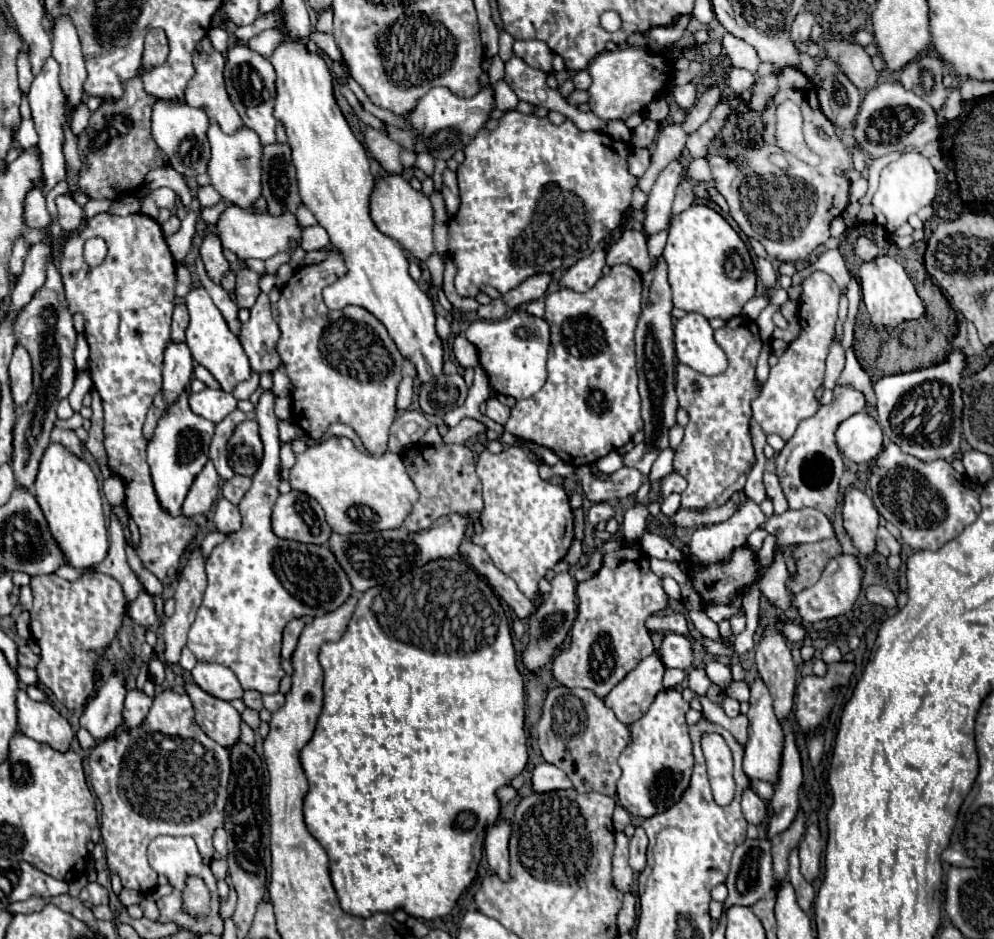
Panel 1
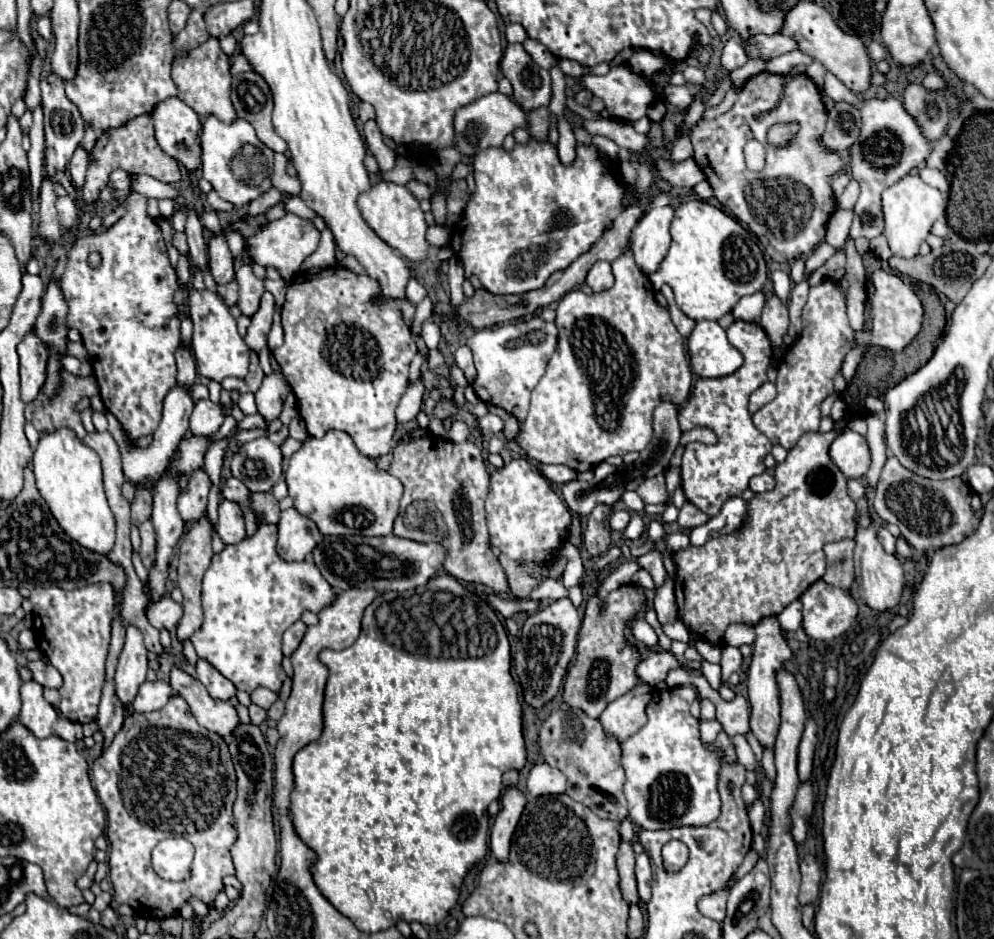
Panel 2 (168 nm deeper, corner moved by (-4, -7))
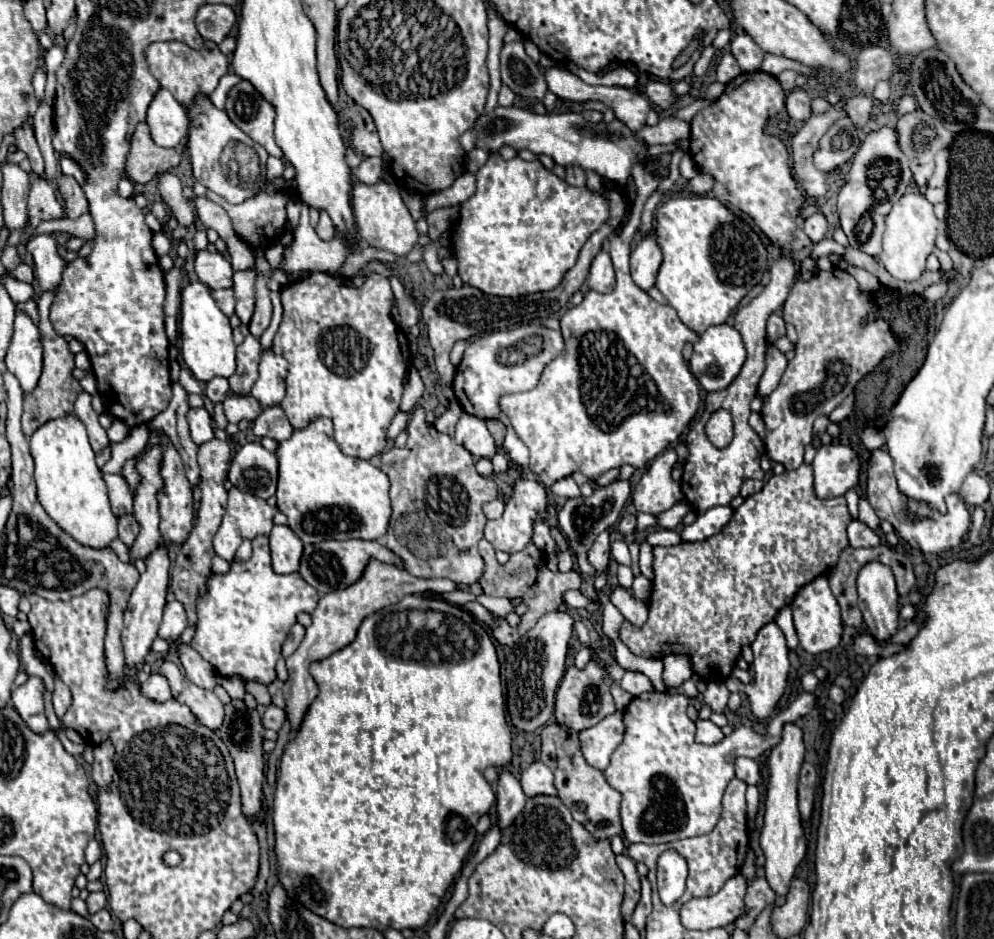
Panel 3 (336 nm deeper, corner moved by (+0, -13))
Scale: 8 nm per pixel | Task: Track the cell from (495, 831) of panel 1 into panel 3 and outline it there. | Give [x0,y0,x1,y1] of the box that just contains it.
[496,770,526,832]

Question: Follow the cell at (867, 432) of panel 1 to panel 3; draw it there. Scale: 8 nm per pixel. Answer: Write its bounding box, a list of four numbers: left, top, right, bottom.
[814,444,860,498]

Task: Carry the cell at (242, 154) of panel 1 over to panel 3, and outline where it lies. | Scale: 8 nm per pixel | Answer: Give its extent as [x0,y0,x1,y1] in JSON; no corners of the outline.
[188,96,266,204]

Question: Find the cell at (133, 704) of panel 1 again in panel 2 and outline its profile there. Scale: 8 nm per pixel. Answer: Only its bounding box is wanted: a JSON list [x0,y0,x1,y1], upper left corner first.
[132,680,174,712]

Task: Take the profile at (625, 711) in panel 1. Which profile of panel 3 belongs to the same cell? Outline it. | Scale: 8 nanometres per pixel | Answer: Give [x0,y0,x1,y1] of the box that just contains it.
[580,710,626,770]

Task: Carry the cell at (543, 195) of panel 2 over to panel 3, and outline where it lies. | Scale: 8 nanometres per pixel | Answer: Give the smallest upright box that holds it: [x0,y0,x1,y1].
[452,154,610,298]

